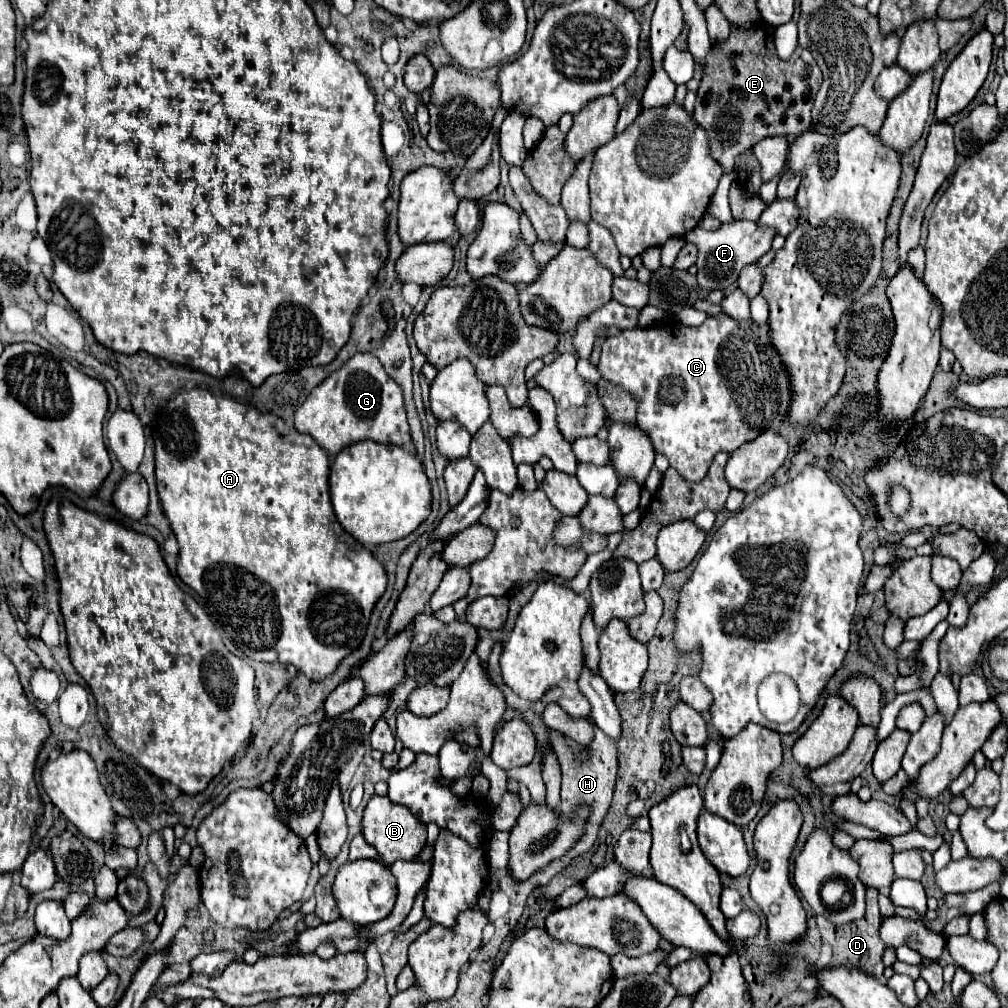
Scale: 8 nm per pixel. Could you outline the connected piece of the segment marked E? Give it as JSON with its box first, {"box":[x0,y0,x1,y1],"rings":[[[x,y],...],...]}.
{"box":[695,23,821,173],"rings":[[[761,23],[753,29],[737,29],[731,27],[731,37],[727,43],[721,43],[719,47],[713,47],[707,55],[707,65],[703,79],[697,89],[697,103],[695,103],[695,121],[697,125],[707,133],[709,153],[711,157],[723,167],[723,173],[731,173],[735,167],[735,159],[751,149],[755,143],[769,135],[791,135],[809,129],[811,127],[811,107],[813,97],[817,95],[821,87],[821,69],[817,67],[815,59],[807,49],[795,49],[793,57],[789,61],[781,61],[775,53],[773,45],[773,25]]]}

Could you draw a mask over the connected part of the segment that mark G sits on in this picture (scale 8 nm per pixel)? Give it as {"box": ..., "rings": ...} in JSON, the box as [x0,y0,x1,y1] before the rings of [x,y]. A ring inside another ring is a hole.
{"box":[295,353,413,455],"rings":[[[355,353],[347,365],[319,383],[305,403],[297,407],[295,429],[319,441],[329,455],[337,455],[343,447],[361,439],[403,449],[413,447],[403,407],[403,391],[383,373],[383,365],[379,365],[379,359],[373,353]]]}

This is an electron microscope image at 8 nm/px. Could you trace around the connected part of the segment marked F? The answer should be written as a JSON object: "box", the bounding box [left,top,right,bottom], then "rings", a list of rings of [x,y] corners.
{"box":[687,221,775,291],"rings":[[[731,221],[731,223],[723,223],[721,229],[717,231],[703,231],[699,227],[695,227],[693,231],[687,233],[687,241],[695,243],[699,249],[699,257],[697,257],[697,283],[701,289],[707,291],[715,291],[715,289],[727,289],[735,283],[735,277],[739,275],[739,271],[745,265],[755,263],[761,255],[765,255],[771,249],[771,241],[773,241],[775,233],[771,233],[771,229],[759,229],[759,225],[755,225],[755,221]]]}

